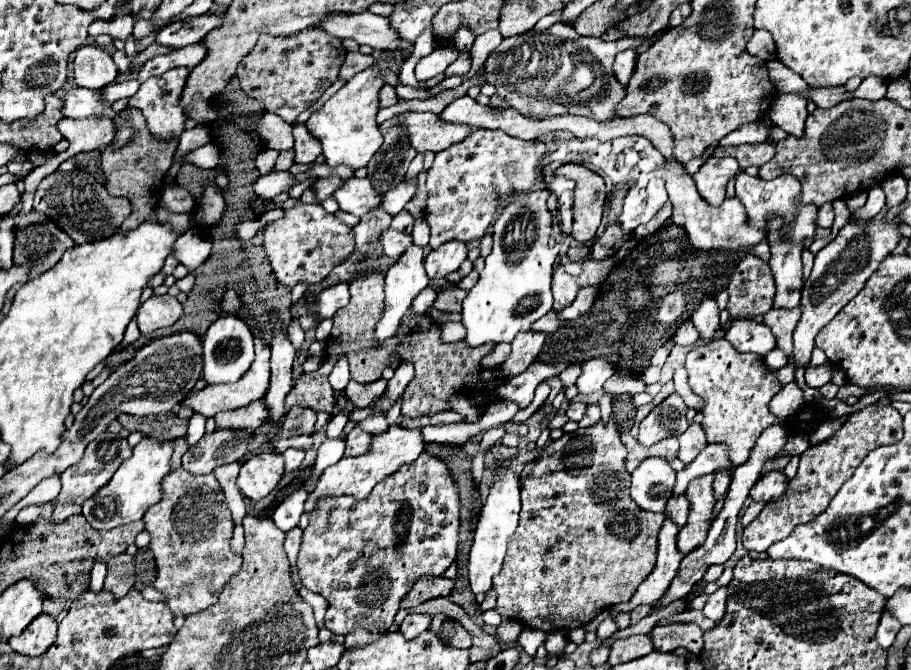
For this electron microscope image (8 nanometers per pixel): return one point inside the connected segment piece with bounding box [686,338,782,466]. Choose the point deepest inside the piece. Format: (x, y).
(736, 388)

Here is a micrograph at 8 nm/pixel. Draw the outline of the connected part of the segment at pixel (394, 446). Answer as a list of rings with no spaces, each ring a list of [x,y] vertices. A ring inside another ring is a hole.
[[[392,424],[390,430],[386,434],[380,434],[372,440],[372,448],[366,456],[358,456],[358,458],[342,458],[338,464],[330,466],[324,470],[324,474],[320,476],[316,488],[312,494],[308,494],[306,500],[306,512],[310,514],[318,500],[324,496],[344,496],[344,494],[354,494],[356,500],[364,500],[372,488],[384,480],[386,476],[394,474],[402,464],[408,464],[412,460],[416,460],[420,456],[420,452],[424,450],[424,440],[420,430],[414,428],[404,428],[400,424]]]

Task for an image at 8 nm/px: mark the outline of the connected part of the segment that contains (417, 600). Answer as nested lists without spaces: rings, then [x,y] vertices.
[[[422,576],[414,586],[412,590],[404,596],[400,608],[414,608],[430,598],[436,598],[436,596],[448,596],[450,590],[454,586],[454,580],[448,580],[448,578],[434,578],[434,576]]]

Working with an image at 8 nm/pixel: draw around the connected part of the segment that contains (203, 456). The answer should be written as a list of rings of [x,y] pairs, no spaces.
[[[214,430],[198,444],[190,446],[182,456],[182,468],[192,474],[210,474],[214,468],[230,462],[238,462],[244,456],[246,440],[252,432]]]

